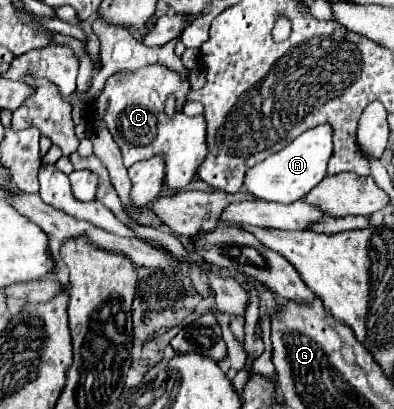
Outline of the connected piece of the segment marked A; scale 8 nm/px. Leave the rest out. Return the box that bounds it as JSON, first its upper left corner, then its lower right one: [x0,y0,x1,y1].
[244,123,332,203]

